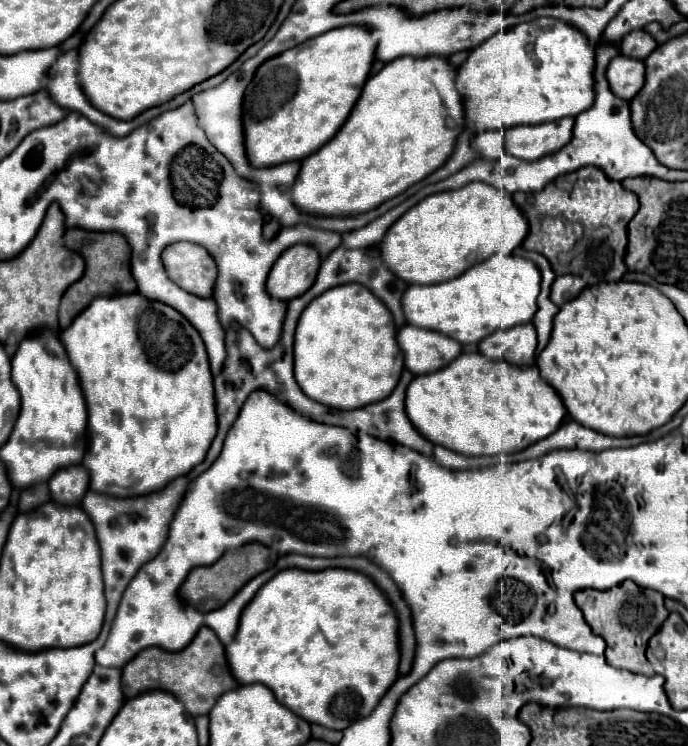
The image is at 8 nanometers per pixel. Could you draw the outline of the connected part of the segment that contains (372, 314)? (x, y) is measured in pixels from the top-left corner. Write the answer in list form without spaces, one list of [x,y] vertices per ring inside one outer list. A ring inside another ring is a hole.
[[[341,284],[311,300],[303,310],[295,332],[295,378],[301,390],[331,408],[351,410],[389,396],[403,372],[403,352],[395,340],[395,322],[389,308],[363,284]]]

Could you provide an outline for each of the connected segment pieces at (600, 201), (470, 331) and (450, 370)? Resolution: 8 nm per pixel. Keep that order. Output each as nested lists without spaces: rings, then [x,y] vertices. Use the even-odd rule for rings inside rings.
[[[585,166],[577,172],[557,178],[541,192],[513,194],[513,200],[531,222],[531,230],[523,242],[523,248],[543,252],[557,276],[581,274],[591,286],[599,282],[621,280],[621,276],[627,272],[627,224],[639,210],[639,200],[629,190],[625,190],[621,182],[609,180],[601,168]],[[607,198],[613,198],[611,210]],[[601,228],[611,228],[611,232],[601,236],[597,232]]]
[[[493,254],[485,262],[475,264],[449,282],[433,286],[409,286],[401,304],[409,324],[443,332],[461,344],[471,344],[483,340],[491,332],[531,322],[537,310],[537,296],[541,290],[539,284],[541,272],[531,260],[521,256]]]
[[[479,352],[463,354],[439,372],[415,376],[407,388],[405,410],[427,440],[467,456],[519,452],[551,436],[567,414],[561,396],[545,382],[537,364],[515,368],[503,360],[487,360]]]

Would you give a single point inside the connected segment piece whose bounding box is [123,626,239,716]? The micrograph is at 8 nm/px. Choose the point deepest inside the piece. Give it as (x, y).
(199, 674)

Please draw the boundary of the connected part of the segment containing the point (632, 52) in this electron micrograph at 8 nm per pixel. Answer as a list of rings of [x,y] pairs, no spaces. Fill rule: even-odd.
[[[633,30],[627,36],[623,36],[621,54],[645,60],[655,48],[657,48],[657,42],[655,42],[655,38],[649,32],[645,32],[645,30]]]

